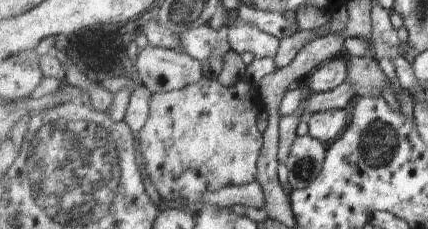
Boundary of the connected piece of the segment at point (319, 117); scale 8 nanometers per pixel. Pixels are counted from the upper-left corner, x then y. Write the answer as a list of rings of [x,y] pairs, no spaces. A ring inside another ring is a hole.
[[[346,109],[319,111],[309,116],[307,122],[309,134],[329,144],[346,131],[349,112]]]

